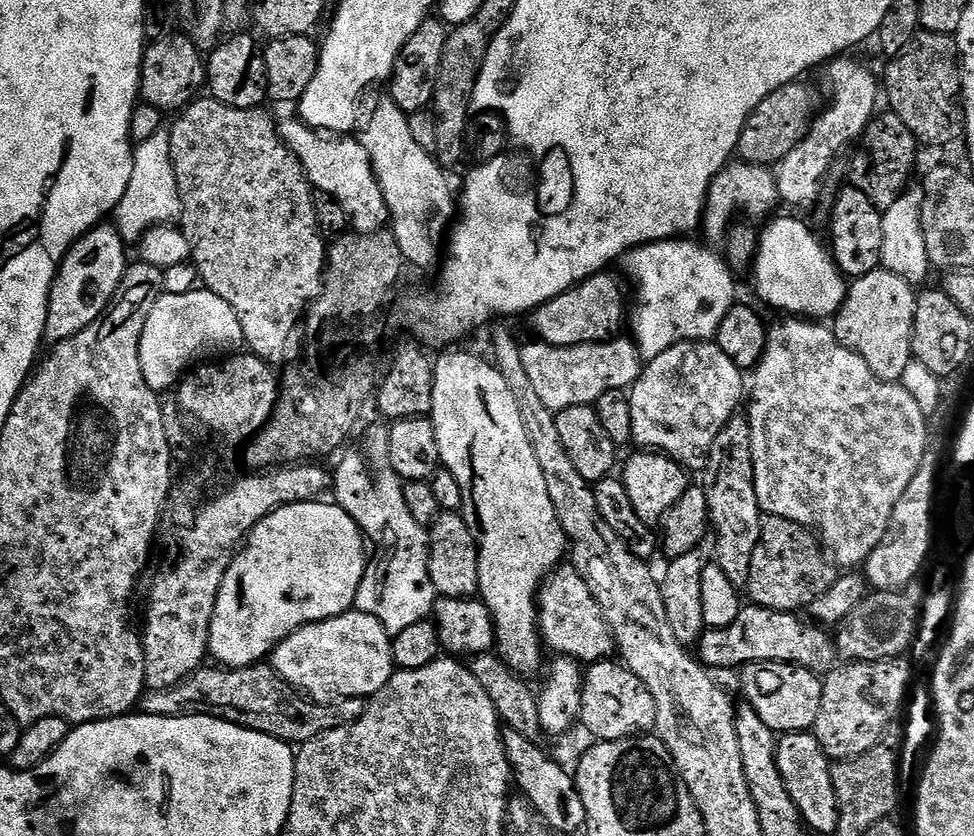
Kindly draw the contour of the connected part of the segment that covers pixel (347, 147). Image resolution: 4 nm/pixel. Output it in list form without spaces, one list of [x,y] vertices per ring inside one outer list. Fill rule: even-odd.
[[[299,118],[284,121],[281,119],[278,127],[286,146],[300,159],[308,172],[308,180],[312,183],[313,189],[316,192],[330,194],[330,198],[337,200],[342,210],[346,210],[351,227],[355,231],[372,234],[381,231],[389,223],[382,186],[359,139],[348,134],[327,136]]]

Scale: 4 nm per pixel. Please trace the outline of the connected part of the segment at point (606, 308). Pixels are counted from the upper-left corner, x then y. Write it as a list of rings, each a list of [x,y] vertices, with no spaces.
[[[605,270],[586,278],[577,286],[558,294],[548,304],[531,313],[532,328],[536,331],[535,339],[542,344],[569,348],[579,344],[608,344],[617,339],[626,328],[626,313],[630,304],[624,301],[625,281]]]

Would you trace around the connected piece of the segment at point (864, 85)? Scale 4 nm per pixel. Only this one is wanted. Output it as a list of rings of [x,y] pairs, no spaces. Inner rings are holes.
[[[845,54],[828,61],[823,72],[825,71],[824,80],[832,91],[832,109],[829,112],[821,111],[805,140],[798,142],[798,146],[775,165],[776,185],[785,205],[814,203],[820,196],[820,187],[823,186],[824,179],[829,179],[834,165],[839,161],[836,159],[863,137],[868,123],[877,115],[876,99],[880,100],[882,96],[878,76],[854,57],[855,55]]]

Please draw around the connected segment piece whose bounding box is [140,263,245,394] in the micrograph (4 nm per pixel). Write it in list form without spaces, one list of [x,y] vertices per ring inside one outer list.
[[[191,263],[165,269],[164,290],[165,295],[154,302],[154,310],[150,310],[150,318],[146,318],[146,326],[142,330],[142,342],[140,343],[140,361],[142,362],[142,374],[146,378],[146,386],[150,386],[157,394],[164,394],[167,388],[175,389],[182,377],[193,366],[207,361],[209,358],[224,358],[229,354],[236,354],[245,347],[242,322],[238,320],[238,314],[230,306],[230,302],[222,302],[218,294],[207,290],[189,292],[195,284],[198,284],[199,273],[195,265]]]

